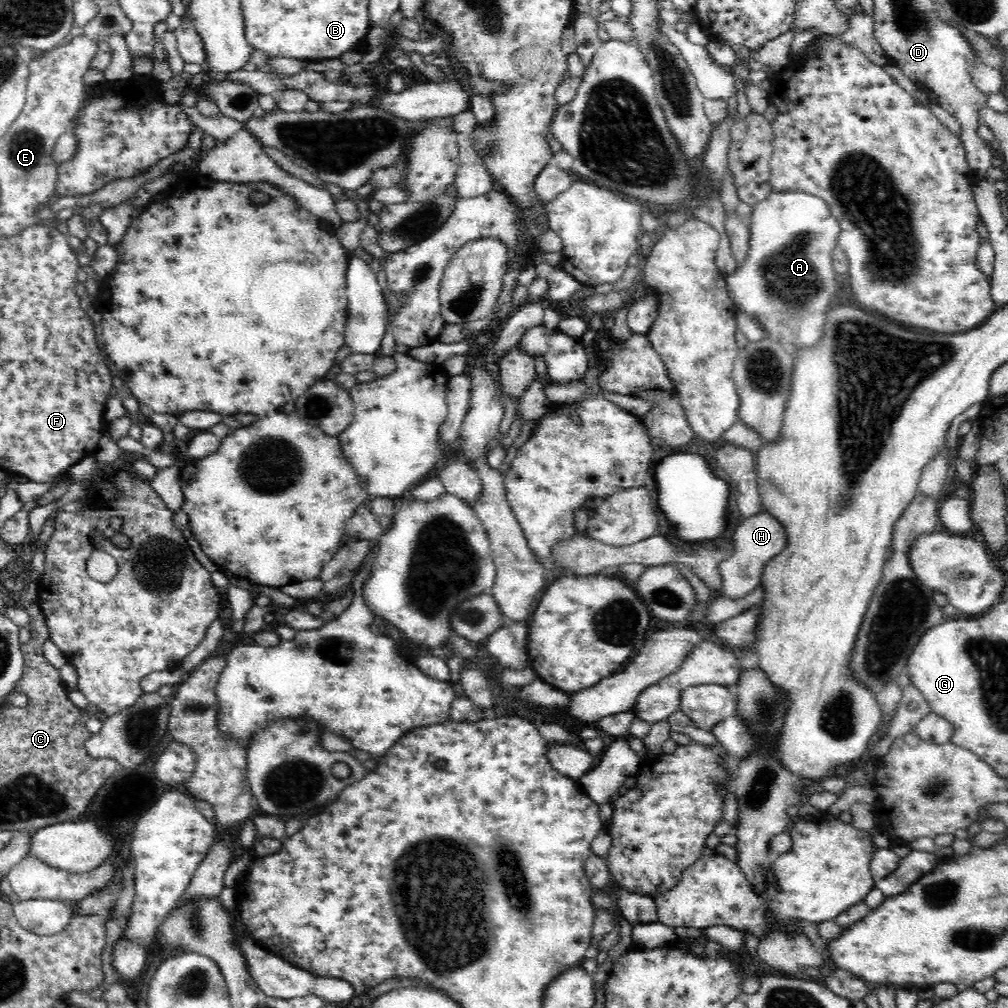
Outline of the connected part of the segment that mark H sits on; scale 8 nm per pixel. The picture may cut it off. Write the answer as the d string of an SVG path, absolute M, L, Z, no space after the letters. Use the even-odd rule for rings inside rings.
M758 513L745 518L738 524L734 532L732 554L724 559L719 566L722 577L722 596L739 599L751 593L761 584L762 569L787 545L787 534L784 525L770 513Z

